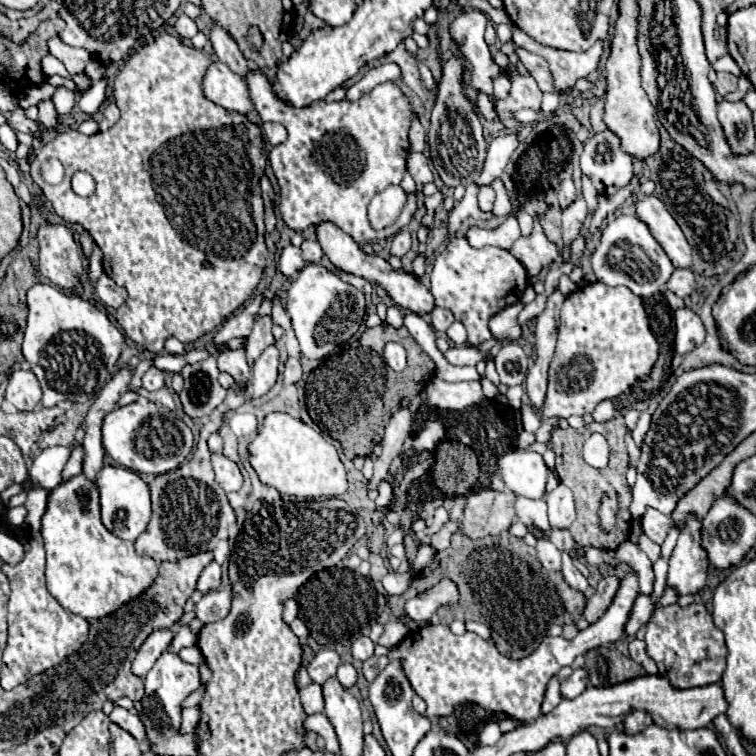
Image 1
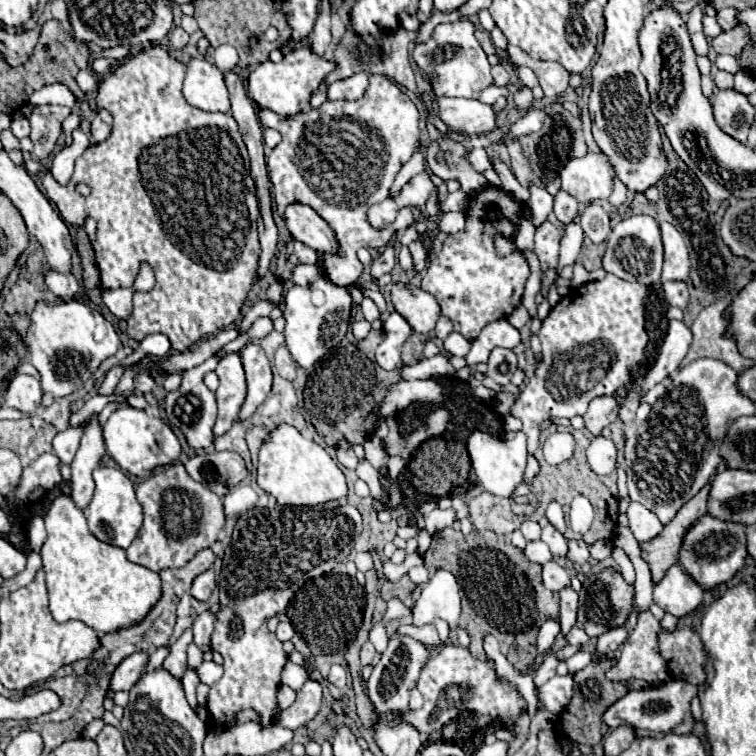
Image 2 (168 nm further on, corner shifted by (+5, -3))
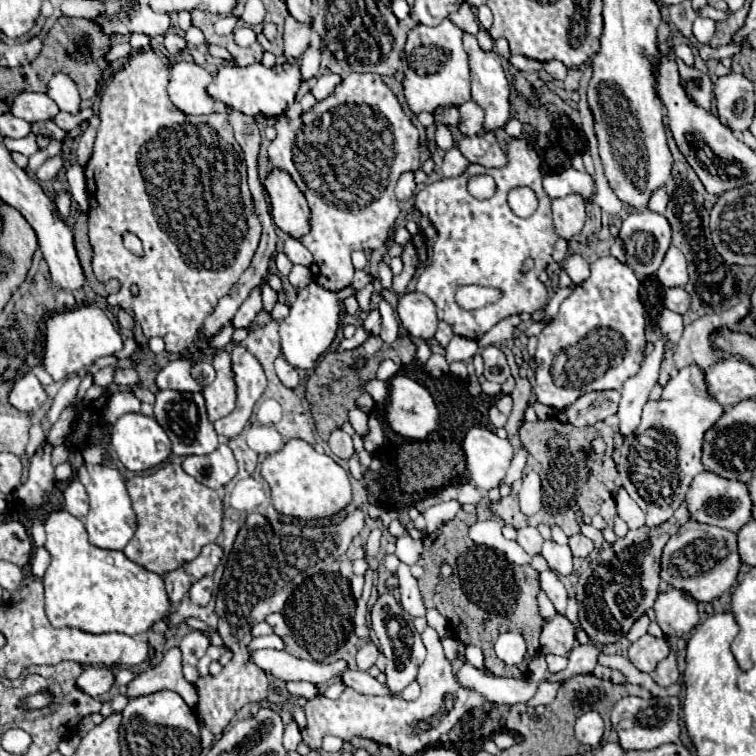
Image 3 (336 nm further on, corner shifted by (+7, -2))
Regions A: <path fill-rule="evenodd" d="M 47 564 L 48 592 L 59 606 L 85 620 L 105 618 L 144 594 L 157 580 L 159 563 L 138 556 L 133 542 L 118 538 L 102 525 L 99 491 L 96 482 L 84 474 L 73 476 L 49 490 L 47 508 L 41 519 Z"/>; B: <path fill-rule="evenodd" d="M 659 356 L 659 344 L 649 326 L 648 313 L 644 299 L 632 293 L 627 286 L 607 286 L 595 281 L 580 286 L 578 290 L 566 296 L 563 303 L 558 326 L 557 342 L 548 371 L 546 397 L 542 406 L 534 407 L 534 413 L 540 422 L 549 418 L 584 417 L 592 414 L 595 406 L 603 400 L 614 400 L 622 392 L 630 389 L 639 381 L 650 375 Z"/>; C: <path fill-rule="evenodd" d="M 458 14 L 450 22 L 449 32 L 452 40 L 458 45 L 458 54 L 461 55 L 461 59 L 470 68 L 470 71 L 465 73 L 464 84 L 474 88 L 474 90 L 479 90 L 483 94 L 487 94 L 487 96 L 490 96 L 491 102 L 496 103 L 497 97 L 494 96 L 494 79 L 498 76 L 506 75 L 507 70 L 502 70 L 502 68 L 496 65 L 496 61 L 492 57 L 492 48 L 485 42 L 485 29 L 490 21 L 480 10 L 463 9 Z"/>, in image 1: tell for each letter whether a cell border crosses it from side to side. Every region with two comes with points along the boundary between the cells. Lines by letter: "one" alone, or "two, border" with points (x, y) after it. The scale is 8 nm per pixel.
A: one
B: one
C: one

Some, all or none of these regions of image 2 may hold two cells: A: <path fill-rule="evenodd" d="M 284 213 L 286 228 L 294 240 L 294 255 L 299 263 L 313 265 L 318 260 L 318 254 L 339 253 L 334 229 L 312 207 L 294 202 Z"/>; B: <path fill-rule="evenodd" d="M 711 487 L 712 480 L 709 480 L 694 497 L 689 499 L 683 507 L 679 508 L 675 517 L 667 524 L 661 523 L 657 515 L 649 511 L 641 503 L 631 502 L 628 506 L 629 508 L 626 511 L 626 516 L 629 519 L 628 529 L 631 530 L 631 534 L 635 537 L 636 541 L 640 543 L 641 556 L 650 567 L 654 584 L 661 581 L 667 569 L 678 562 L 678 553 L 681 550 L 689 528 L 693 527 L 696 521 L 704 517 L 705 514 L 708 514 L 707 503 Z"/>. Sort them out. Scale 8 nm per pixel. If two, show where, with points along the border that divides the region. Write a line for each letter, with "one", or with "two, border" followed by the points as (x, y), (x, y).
A: two, border (294, 240), (300, 240), (318, 253)
B: two, border (664, 524), (661, 531), (651, 540), (640, 543)

